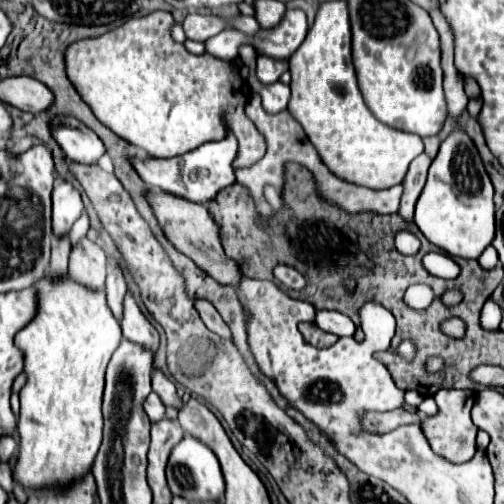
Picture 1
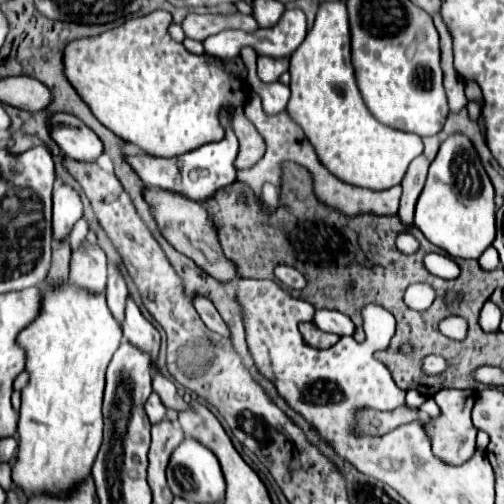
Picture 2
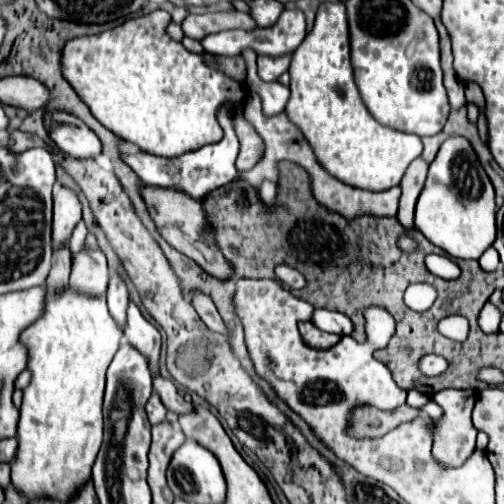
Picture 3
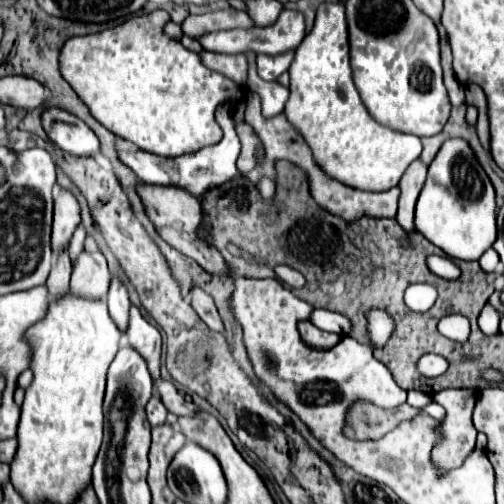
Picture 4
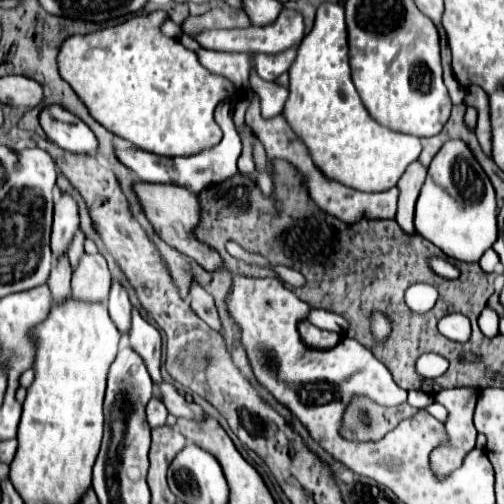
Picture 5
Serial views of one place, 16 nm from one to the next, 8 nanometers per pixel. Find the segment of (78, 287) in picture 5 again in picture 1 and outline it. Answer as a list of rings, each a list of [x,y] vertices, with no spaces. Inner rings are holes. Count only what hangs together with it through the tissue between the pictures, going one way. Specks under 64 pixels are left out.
[[[88,236],[78,240],[70,250],[68,274],[82,286],[88,288],[104,288],[106,280],[106,254],[100,246],[96,246]]]

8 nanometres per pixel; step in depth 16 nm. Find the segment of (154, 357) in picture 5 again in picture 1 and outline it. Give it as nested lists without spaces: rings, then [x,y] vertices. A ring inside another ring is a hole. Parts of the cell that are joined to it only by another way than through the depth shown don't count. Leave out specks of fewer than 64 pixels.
[[[130,290],[124,296],[124,312],[122,312],[122,320],[120,322],[122,322],[122,334],[128,340],[138,342],[144,348],[156,352],[156,348],[158,348],[158,332],[146,320],[146,316],[138,308],[138,304],[136,304],[136,300],[134,300]]]

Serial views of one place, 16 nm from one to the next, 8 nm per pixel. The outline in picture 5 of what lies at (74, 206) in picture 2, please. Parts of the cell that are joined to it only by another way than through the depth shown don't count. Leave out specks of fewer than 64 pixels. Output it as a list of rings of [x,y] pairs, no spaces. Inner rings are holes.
[[[56,186],[54,192],[54,226],[52,226],[52,252],[54,256],[64,254],[70,248],[70,240],[80,224],[78,204],[68,194]]]

